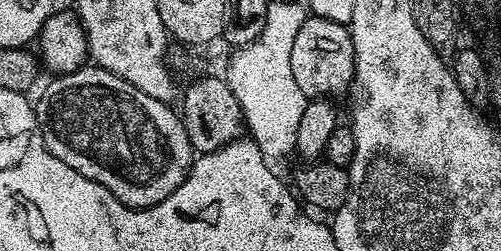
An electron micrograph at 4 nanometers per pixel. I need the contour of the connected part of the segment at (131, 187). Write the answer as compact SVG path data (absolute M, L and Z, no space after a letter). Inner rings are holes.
M86 64L80 70L72 70L69 74L62 74L54 77L52 80L54 82L46 84L45 91L41 94L41 99L36 99L35 109L37 112L37 122L41 126L41 134L45 137L47 148L55 156L59 156L59 160L63 160L63 164L75 168L75 172L79 172L99 184L103 184L122 204L134 208L159 204L159 200L167 200L167 196L171 196L171 192L175 192L175 188L179 188L179 184L183 184L183 180L189 174L190 166L193 165L195 153L188 142L187 132L184 131L184 124L180 113L174 108L172 110L172 105L169 102L160 102L157 98L147 96L147 92L139 92L139 88L127 84L127 80L102 70L96 64Z

